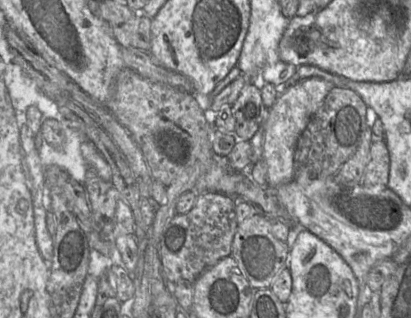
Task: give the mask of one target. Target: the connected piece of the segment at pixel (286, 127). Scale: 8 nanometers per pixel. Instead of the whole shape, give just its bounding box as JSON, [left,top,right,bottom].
[262,78,333,189]

